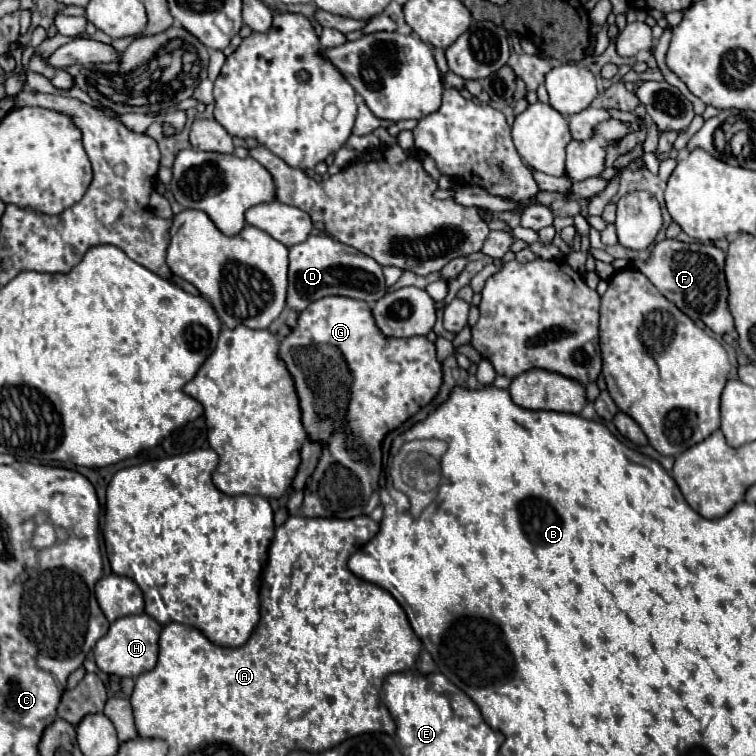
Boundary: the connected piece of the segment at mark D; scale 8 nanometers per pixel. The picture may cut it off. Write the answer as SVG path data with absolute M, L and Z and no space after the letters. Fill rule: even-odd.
M309 235L303 243L293 245L289 249L289 291L287 291L287 307L293 311L303 311L313 301L327 297L327 295L341 295L353 297L367 303L375 303L385 297L387 285L383 277L383 267L359 253L351 251L343 243L323 237L323 235Z

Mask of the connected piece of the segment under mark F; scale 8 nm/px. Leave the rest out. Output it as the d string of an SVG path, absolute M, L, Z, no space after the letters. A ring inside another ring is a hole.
M663 239L651 251L647 261L633 261L633 265L693 321L703 321L713 333L727 333L733 329L733 317L727 311L727 285L723 275L725 255L715 245L681 243L677 239Z

